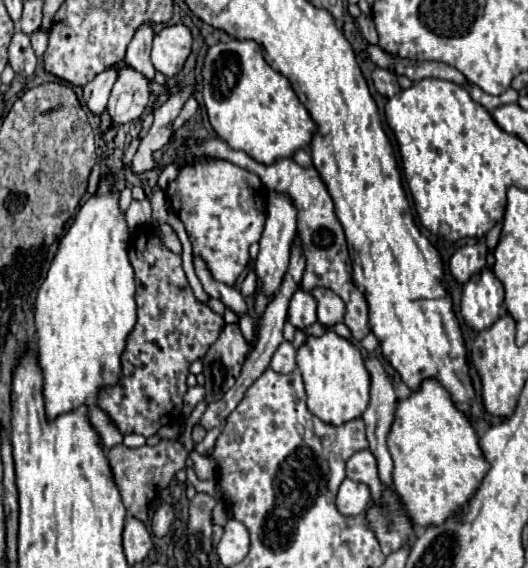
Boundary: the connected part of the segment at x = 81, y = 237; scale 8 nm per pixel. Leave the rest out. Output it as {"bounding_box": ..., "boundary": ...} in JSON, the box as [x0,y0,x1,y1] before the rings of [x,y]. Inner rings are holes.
{"bounding_box":[36,174,136,448],"boundary":[[[104,174],[98,180],[96,192],[78,208],[64,236],[58,242],[58,250],[48,268],[46,280],[42,282],[36,298],[36,334],[38,334],[38,358],[44,372],[44,400],[48,418],[70,412],[86,404],[90,408],[90,422],[98,430],[106,448],[122,442],[122,434],[114,422],[96,406],[100,386],[116,384],[120,376],[120,354],[126,346],[126,338],[136,324],[136,302],[134,302],[134,270],[128,260],[128,224],[120,210],[120,192],[114,186],[114,174]]]}

